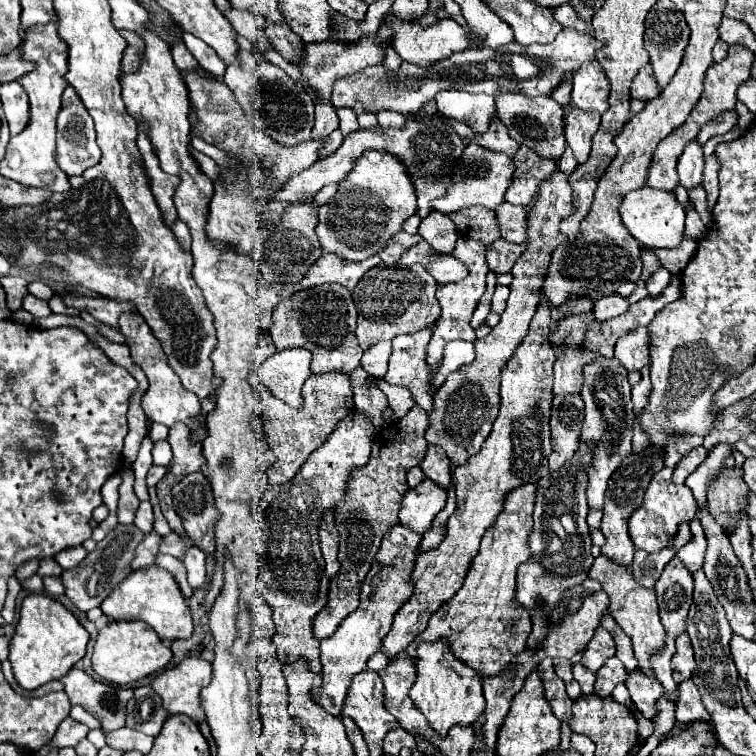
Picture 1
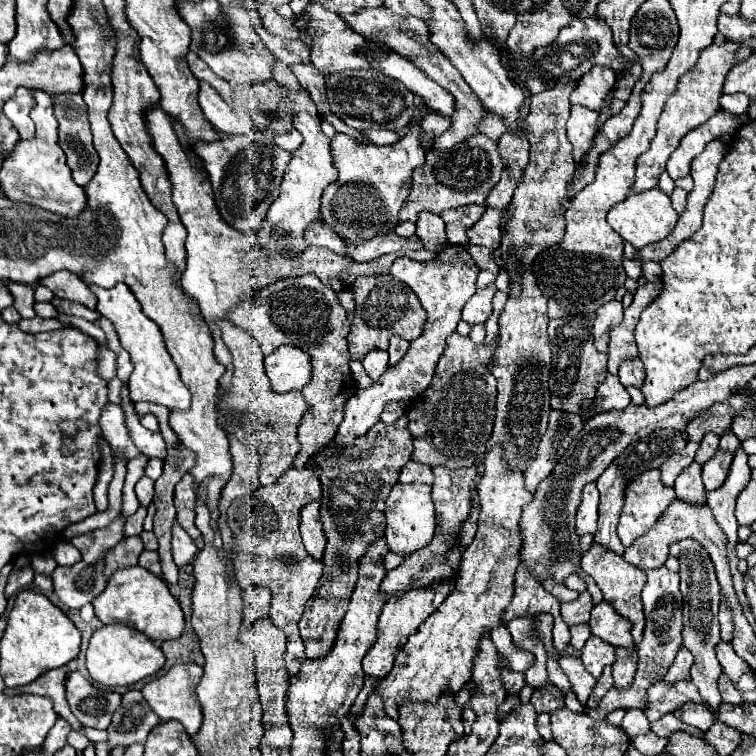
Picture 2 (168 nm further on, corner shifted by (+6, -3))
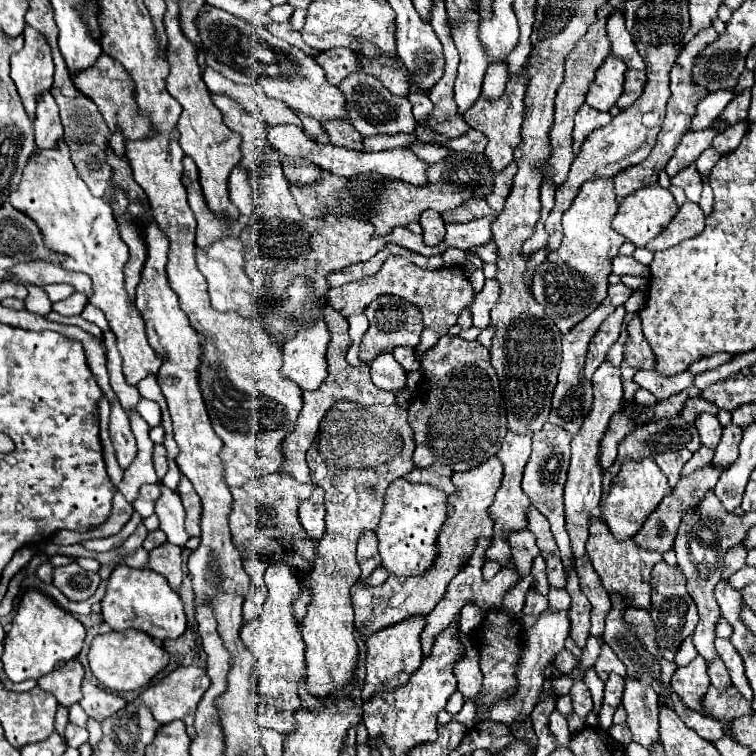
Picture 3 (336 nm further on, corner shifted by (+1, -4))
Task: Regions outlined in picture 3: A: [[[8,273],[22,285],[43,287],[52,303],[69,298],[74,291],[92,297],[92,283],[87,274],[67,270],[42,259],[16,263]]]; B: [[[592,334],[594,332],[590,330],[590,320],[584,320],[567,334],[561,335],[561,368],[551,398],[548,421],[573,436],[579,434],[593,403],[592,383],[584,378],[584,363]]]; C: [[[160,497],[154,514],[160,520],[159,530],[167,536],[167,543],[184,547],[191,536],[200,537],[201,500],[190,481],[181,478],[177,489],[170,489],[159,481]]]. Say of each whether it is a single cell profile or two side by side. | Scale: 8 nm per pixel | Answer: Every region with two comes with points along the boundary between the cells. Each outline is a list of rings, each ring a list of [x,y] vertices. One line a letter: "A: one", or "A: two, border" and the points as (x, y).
A: two, border (42, 286), (47, 283), (64, 282), (69, 283), (75, 290)
B: one
C: two, border (177, 489), (184, 511), (184, 528), (190, 536)

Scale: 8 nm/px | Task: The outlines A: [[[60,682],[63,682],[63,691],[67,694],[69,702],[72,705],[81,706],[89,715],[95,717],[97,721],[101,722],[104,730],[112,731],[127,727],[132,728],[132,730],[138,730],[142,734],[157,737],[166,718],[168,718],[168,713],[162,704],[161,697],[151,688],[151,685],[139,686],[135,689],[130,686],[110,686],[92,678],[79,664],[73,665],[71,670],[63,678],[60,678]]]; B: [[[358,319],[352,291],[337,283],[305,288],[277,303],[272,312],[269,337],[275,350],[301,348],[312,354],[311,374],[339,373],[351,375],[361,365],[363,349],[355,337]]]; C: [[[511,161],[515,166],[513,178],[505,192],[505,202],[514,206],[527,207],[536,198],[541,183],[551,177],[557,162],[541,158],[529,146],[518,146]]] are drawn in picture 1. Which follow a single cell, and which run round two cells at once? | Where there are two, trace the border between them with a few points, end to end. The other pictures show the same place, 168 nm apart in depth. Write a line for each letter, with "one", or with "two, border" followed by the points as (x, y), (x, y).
A: two, border (133, 689), (132, 695), (125, 704), (125, 726)
B: one
C: one

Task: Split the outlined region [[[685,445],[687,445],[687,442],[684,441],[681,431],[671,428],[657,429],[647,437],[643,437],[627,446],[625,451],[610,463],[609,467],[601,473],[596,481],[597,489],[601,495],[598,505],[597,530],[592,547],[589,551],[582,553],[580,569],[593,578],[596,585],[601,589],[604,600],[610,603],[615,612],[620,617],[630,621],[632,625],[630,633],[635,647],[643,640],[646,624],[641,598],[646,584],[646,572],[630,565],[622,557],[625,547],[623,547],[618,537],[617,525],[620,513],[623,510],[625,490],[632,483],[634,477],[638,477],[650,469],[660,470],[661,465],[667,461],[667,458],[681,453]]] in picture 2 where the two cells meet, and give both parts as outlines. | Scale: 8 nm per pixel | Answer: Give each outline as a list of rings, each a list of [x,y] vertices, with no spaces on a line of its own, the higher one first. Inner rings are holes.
[[[671,428],[657,429],[654,433],[647,435],[647,437],[643,437],[633,442],[632,445],[627,446],[625,451],[615,458],[609,467],[601,473],[601,476],[596,481],[597,489],[601,495],[598,505],[597,530],[594,536],[596,545],[610,549],[611,552],[617,555],[623,555],[625,547],[623,547],[618,537],[617,525],[620,513],[623,510],[625,490],[632,483],[634,477],[638,477],[650,469],[656,468],[660,470],[661,465],[667,461],[667,458],[681,453],[685,445],[687,445],[687,442],[684,441],[681,431]]]
[[[593,542],[589,551],[583,552],[581,556],[580,569],[585,572],[586,575],[592,577],[596,585],[601,589],[604,600],[610,603],[615,609],[615,612],[624,617],[631,623],[630,633],[633,638],[634,646],[636,647],[643,640],[643,633],[645,630],[646,617],[644,614],[644,607],[642,602],[642,591],[646,584],[646,572],[641,571],[638,567],[634,567],[623,560],[623,557],[617,555],[596,545]]]

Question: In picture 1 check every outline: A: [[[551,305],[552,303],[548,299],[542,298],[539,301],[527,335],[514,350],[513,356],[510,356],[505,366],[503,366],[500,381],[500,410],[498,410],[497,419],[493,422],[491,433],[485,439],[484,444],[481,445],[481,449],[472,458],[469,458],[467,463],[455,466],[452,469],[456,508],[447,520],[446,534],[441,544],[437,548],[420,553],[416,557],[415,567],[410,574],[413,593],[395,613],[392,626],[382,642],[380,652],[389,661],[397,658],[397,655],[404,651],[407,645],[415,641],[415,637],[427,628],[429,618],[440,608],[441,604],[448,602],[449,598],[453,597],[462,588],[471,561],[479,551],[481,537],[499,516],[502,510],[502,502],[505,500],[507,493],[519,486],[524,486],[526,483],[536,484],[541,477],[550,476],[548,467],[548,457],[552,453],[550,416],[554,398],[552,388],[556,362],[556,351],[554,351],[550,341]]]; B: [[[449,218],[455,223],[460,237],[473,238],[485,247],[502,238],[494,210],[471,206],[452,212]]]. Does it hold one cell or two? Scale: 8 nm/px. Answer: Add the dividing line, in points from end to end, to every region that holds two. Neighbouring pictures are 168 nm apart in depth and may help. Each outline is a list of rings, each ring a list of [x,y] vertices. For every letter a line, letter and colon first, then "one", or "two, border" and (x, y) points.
A: one
B: one

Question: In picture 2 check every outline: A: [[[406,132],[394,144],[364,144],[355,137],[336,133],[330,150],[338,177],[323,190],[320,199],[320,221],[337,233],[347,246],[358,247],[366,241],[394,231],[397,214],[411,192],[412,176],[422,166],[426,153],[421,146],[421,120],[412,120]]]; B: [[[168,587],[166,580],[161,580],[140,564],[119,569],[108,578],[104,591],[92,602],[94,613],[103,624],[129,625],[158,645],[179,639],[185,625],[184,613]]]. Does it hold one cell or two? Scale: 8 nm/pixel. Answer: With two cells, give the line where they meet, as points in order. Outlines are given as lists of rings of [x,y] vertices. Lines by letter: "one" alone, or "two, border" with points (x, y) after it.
A: one
B: one

